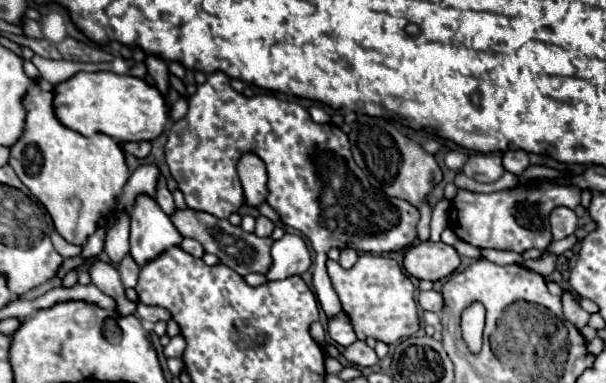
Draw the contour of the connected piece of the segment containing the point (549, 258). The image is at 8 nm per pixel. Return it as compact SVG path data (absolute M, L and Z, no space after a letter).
M542 254L538 260L526 260L524 262L526 268L530 268L542 276L554 272L554 264L556 264L556 256L552 256L552 254Z

